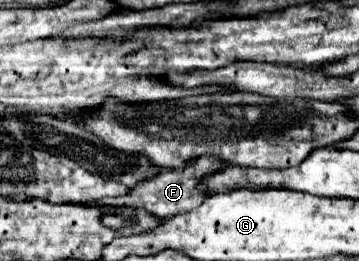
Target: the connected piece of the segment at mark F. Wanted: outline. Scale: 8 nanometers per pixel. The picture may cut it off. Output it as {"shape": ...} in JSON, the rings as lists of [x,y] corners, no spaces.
{"shape":[[[200,157],[198,161],[190,163],[184,169],[164,169],[156,177],[140,181],[126,197],[106,199],[106,201],[100,201],[100,203],[90,203],[90,205],[116,205],[116,207],[122,207],[126,203],[130,207],[144,207],[146,211],[150,211],[152,215],[156,215],[160,219],[170,219],[178,213],[194,211],[194,207],[200,207],[206,201],[206,197],[210,197],[210,195],[202,195],[202,191],[194,191],[194,183],[198,183],[198,179],[202,179],[202,175],[210,175],[210,171],[218,171],[218,167],[226,167],[226,165],[228,163],[222,161],[222,159]]]}

